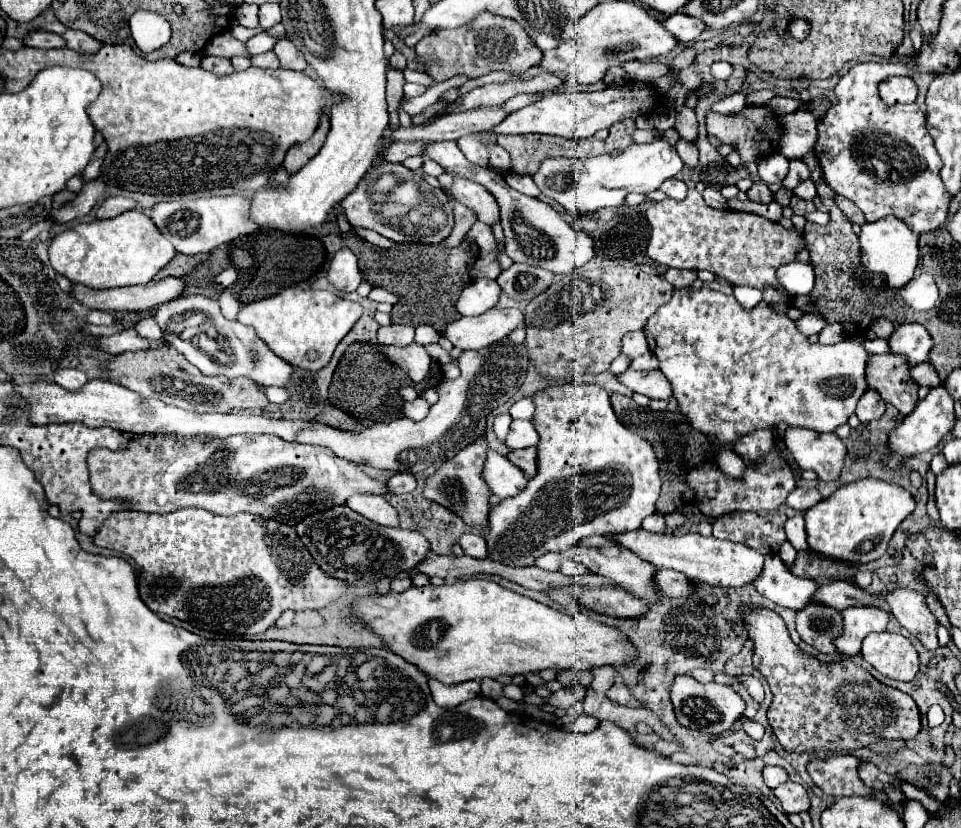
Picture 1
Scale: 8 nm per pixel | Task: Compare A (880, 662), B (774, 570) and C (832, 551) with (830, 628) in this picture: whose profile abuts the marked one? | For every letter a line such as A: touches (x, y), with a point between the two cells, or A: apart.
A: apart
B: touches (803, 607)
C: apart

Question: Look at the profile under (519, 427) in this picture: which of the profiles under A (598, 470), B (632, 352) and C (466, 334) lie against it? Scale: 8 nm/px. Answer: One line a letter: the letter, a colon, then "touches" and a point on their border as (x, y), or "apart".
A: touches (535, 431)
B: apart
C: apart

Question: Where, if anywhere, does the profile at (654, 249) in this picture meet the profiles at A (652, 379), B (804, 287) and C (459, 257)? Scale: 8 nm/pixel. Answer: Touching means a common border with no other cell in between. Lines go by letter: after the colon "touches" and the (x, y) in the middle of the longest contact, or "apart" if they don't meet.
A: apart
B: touches (777, 270)
C: apart

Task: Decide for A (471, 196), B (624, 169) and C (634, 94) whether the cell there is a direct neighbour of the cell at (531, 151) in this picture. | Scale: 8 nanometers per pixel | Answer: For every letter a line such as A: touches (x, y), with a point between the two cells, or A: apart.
A: apart
B: touches (543, 160)
C: touches (529, 133)

